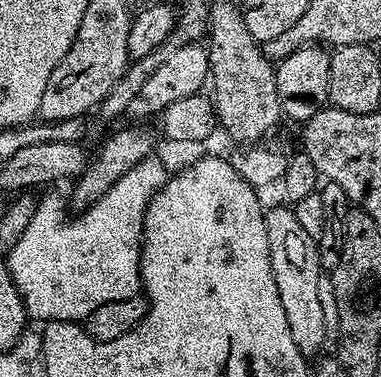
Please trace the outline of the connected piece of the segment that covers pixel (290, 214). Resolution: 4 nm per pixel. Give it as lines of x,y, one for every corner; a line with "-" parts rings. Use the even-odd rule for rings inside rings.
275,206
272,210
270,207
265,214
273,280
277,284
277,296
281,296
281,308
285,308
285,320
289,320
293,344
297,344
304,358
311,360
320,353
318,350
322,348
323,341
329,338
317,293
317,280
321,277
319,247
316,239
311,238
305,228
301,228
294,209
283,206

